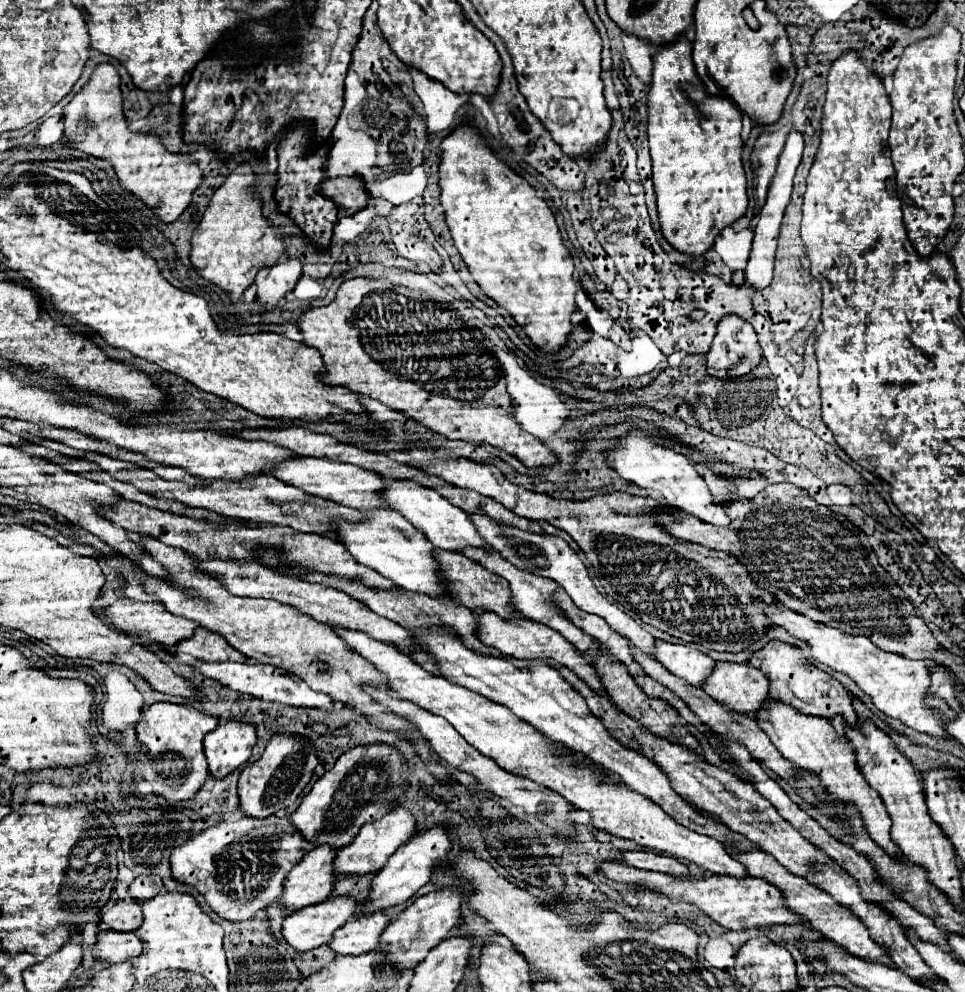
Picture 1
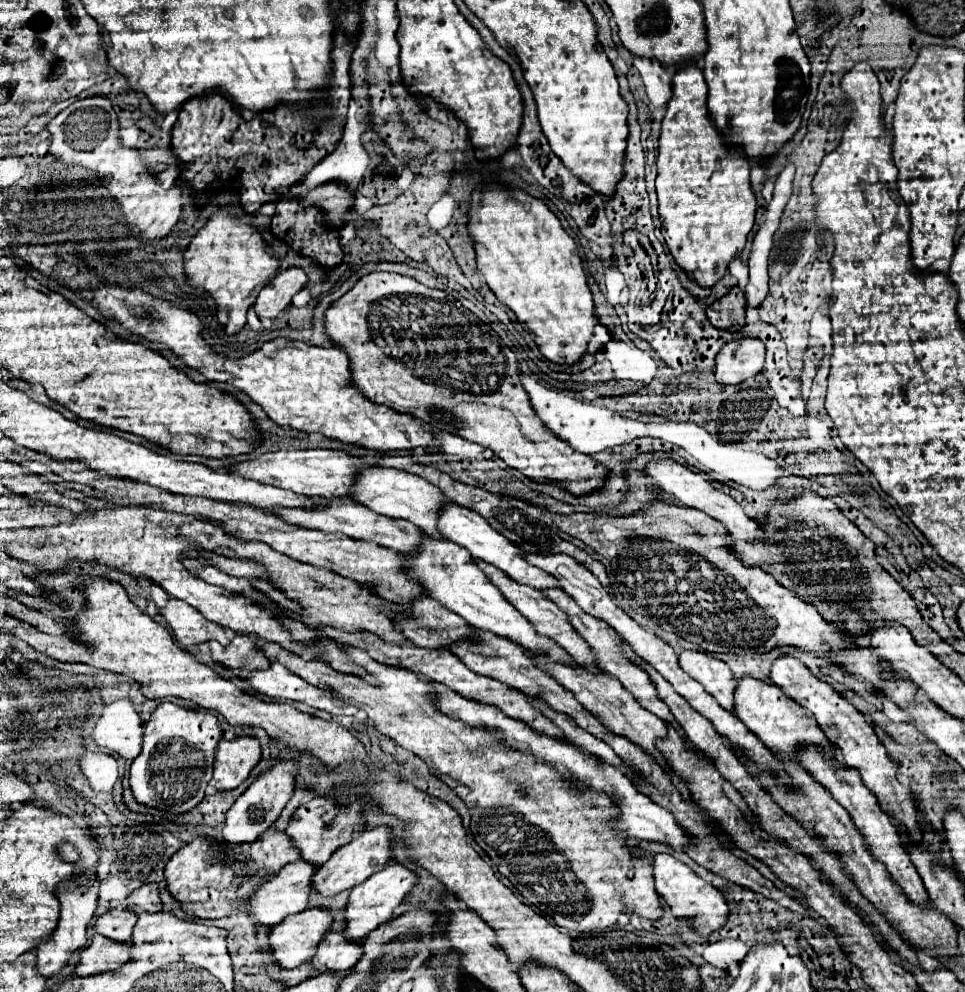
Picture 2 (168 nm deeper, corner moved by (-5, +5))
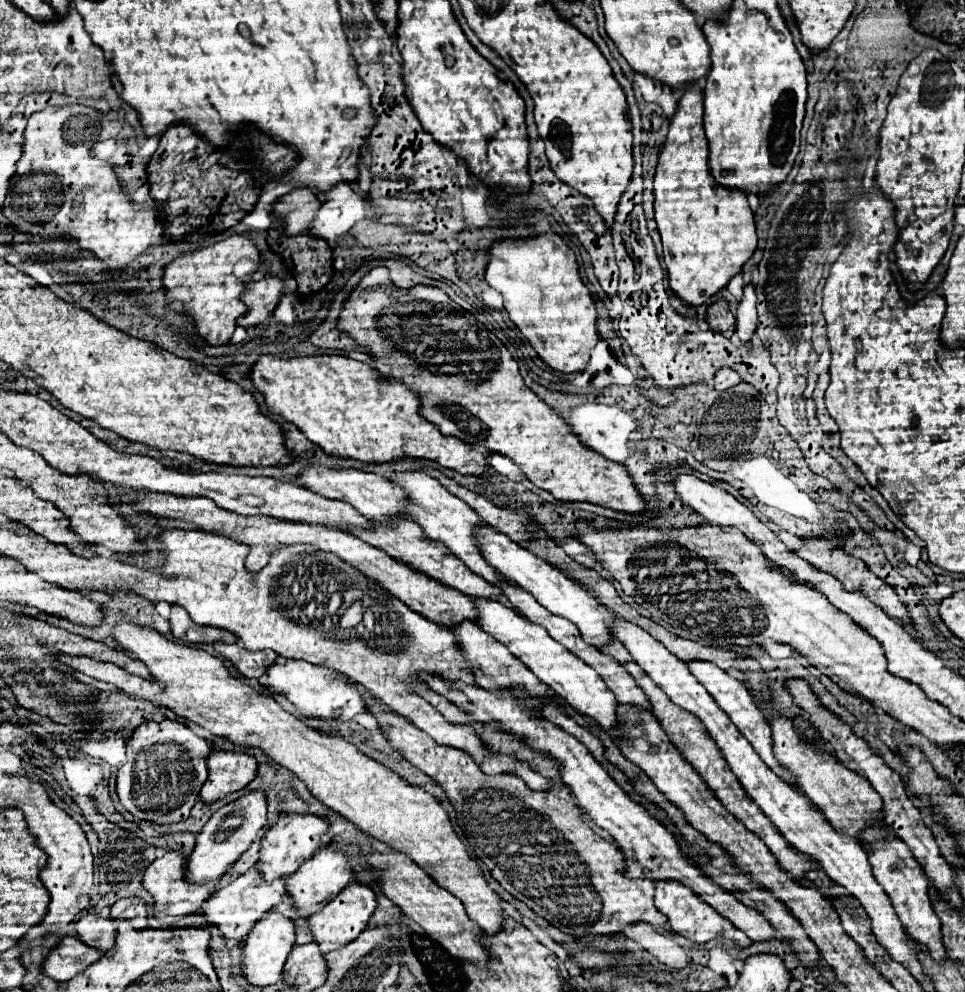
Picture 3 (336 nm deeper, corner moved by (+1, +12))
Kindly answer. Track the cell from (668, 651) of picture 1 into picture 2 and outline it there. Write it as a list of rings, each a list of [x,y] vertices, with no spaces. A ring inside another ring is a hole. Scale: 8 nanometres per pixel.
[[[682,650],[678,662],[682,670],[690,674],[696,682],[700,682],[722,708],[732,710],[736,678],[726,662],[714,658],[708,652],[696,652],[696,650]]]

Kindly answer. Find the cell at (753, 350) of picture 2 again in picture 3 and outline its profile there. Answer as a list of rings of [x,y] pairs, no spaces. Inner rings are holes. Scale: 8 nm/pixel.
[[[722,369],[714,377],[714,389],[718,389],[718,391],[726,391],[738,383],[740,383],[740,375],[736,371],[730,371],[730,369]]]

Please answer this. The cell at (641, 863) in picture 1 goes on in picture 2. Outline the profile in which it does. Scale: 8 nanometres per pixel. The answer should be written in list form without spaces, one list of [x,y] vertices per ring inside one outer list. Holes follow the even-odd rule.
[[[654,854],[654,880],[656,880],[656,892],[662,894],[666,904],[672,908],[674,916],[678,918],[690,918],[692,926],[698,930],[698,934],[708,936],[712,930],[718,930],[724,926],[728,916],[726,900],[722,898],[720,890],[704,882],[688,864],[680,862],[672,854]]]

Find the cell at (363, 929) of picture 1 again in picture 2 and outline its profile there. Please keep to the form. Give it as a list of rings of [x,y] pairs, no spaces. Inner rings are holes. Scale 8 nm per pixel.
[[[328,932],[318,946],[316,958],[312,958],[310,962],[316,968],[314,974],[320,974],[322,970],[348,970],[356,966],[362,954],[364,954],[364,944],[360,940],[348,942],[344,934]]]

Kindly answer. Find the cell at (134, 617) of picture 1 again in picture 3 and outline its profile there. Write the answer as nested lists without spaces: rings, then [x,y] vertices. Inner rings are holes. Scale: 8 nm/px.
[[[172,607],[172,617],[170,617],[170,627],[172,627],[172,635],[176,639],[188,641],[188,643],[236,643],[236,635],[224,629],[216,629],[216,627],[204,627],[204,625],[196,625],[182,607]]]

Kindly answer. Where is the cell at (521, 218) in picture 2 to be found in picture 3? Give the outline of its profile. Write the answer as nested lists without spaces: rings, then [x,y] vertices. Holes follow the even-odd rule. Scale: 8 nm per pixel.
[[[544,233],[532,239],[516,239],[502,241],[490,249],[490,261],[486,267],[486,281],[504,297],[504,309],[508,311],[510,321],[520,329],[520,333],[530,341],[536,349],[538,357],[554,371],[560,373],[578,373],[586,371],[590,351],[600,341],[596,329],[596,307],[588,287],[582,283],[578,275],[578,263],[574,251],[562,241],[560,235]]]

